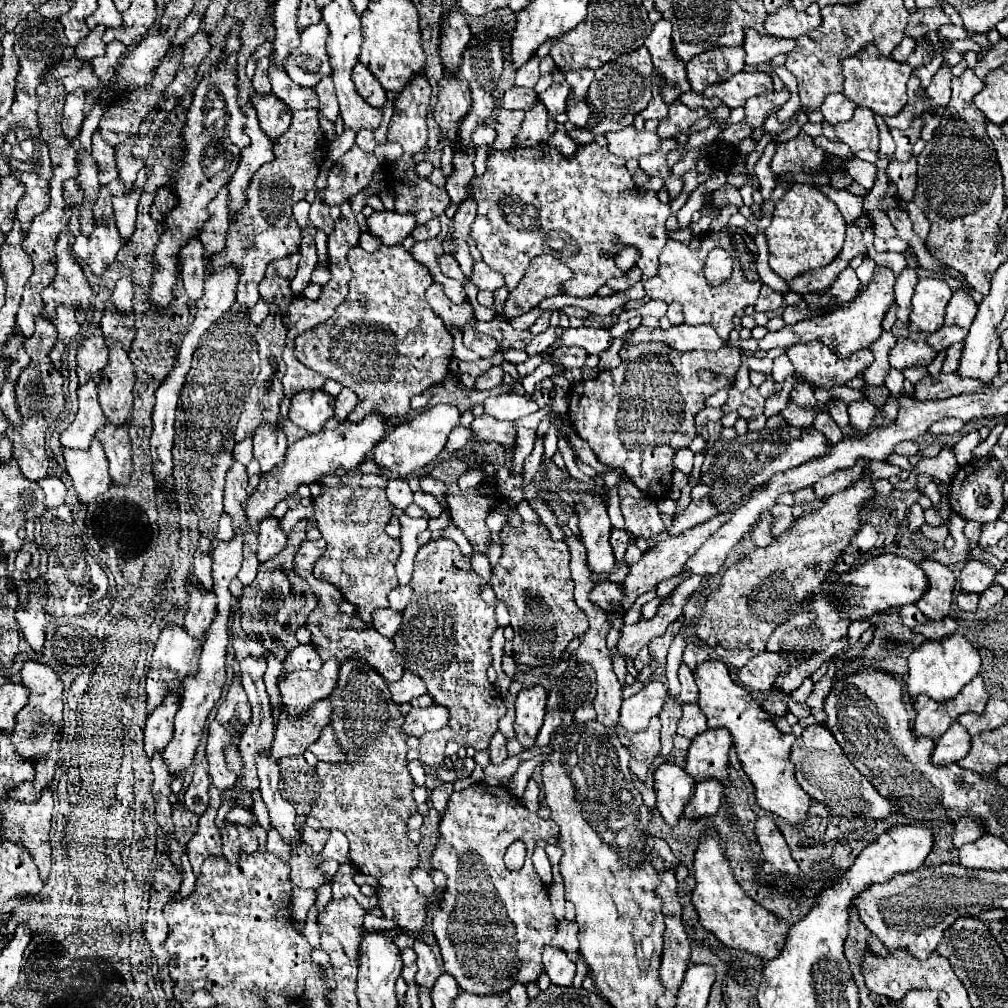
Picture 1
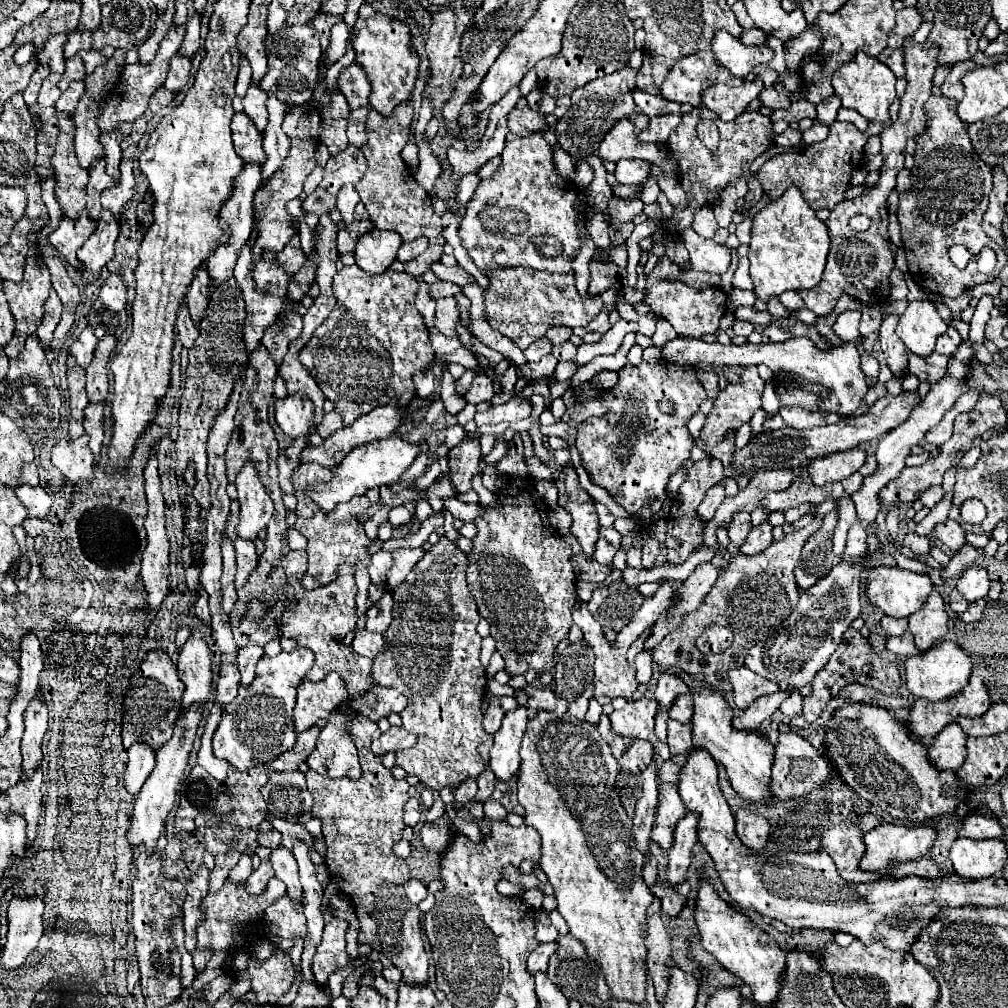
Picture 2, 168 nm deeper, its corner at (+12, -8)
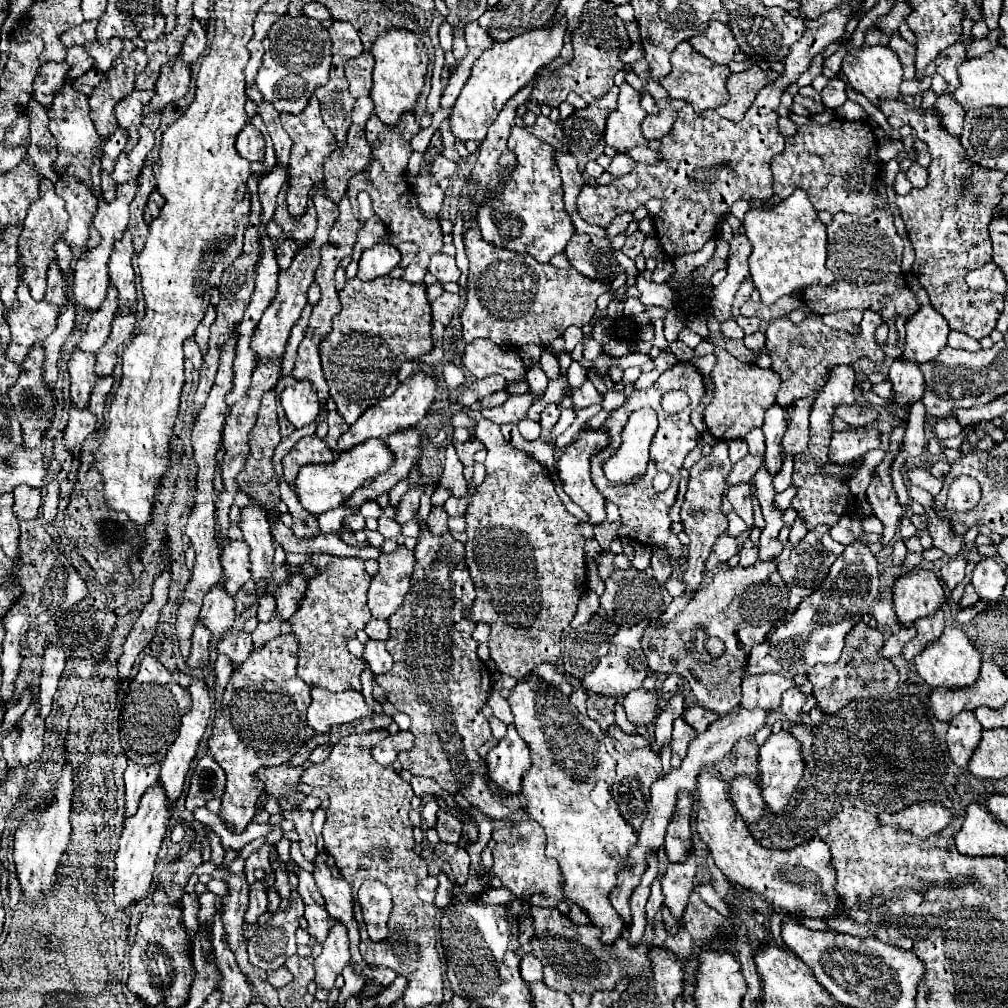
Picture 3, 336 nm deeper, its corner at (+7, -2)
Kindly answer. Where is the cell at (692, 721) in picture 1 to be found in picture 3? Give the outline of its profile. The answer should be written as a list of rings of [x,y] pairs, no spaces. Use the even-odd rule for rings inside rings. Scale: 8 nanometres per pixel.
[[[682,718],[674,720],[674,732],[672,732],[672,752],[676,752],[680,758],[686,756],[688,742],[696,736],[696,730],[690,728]]]

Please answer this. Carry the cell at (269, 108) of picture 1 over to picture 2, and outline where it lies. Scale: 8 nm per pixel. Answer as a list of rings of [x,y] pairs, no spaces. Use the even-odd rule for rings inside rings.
[[[237,112],[231,122],[233,130],[233,146],[237,148],[237,156],[241,156],[243,164],[263,164],[265,152],[263,152],[263,136],[251,124],[249,116],[243,116],[243,112]]]

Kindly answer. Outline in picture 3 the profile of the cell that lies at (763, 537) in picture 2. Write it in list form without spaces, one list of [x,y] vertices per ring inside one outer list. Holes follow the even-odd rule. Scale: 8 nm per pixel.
[[[746,540],[742,544],[742,548],[738,550],[738,556],[740,556],[740,564],[742,566],[752,566],[758,560],[758,546],[752,544],[750,540]]]

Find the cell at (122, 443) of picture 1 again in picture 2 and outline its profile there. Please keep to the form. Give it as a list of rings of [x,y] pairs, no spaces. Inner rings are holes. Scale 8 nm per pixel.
[[[103,402],[101,404],[89,404],[85,408],[83,426],[91,438],[89,446],[95,454],[95,458],[99,460],[99,450],[101,450],[101,442],[103,442]]]

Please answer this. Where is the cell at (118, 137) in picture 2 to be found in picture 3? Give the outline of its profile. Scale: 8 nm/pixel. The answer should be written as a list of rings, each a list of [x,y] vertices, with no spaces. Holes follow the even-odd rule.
[[[154,88],[152,90],[138,90],[132,92],[130,96],[126,96],[122,102],[118,102],[118,106],[114,108],[114,116],[118,120],[118,126],[122,130],[128,132],[128,142],[124,152],[130,152],[132,146],[138,142],[138,128],[140,128],[140,116],[142,116],[142,108],[144,104],[150,102],[150,98],[154,96]]]

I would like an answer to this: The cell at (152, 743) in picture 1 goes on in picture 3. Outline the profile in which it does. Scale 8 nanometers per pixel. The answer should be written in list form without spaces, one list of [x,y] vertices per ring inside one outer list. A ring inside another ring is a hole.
[[[128,760],[128,768],[124,772],[124,782],[126,782],[126,816],[134,814],[142,794],[158,780],[158,772],[160,772],[160,764],[142,766],[138,762]]]

